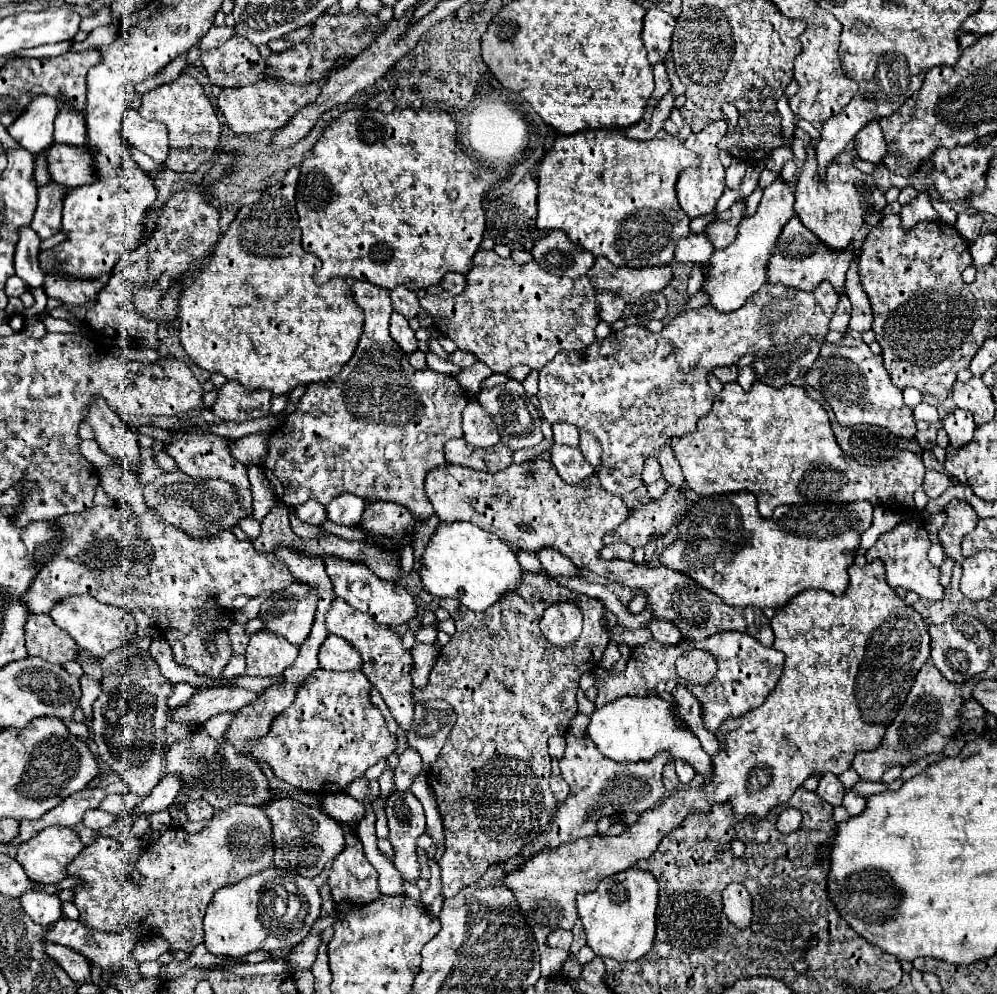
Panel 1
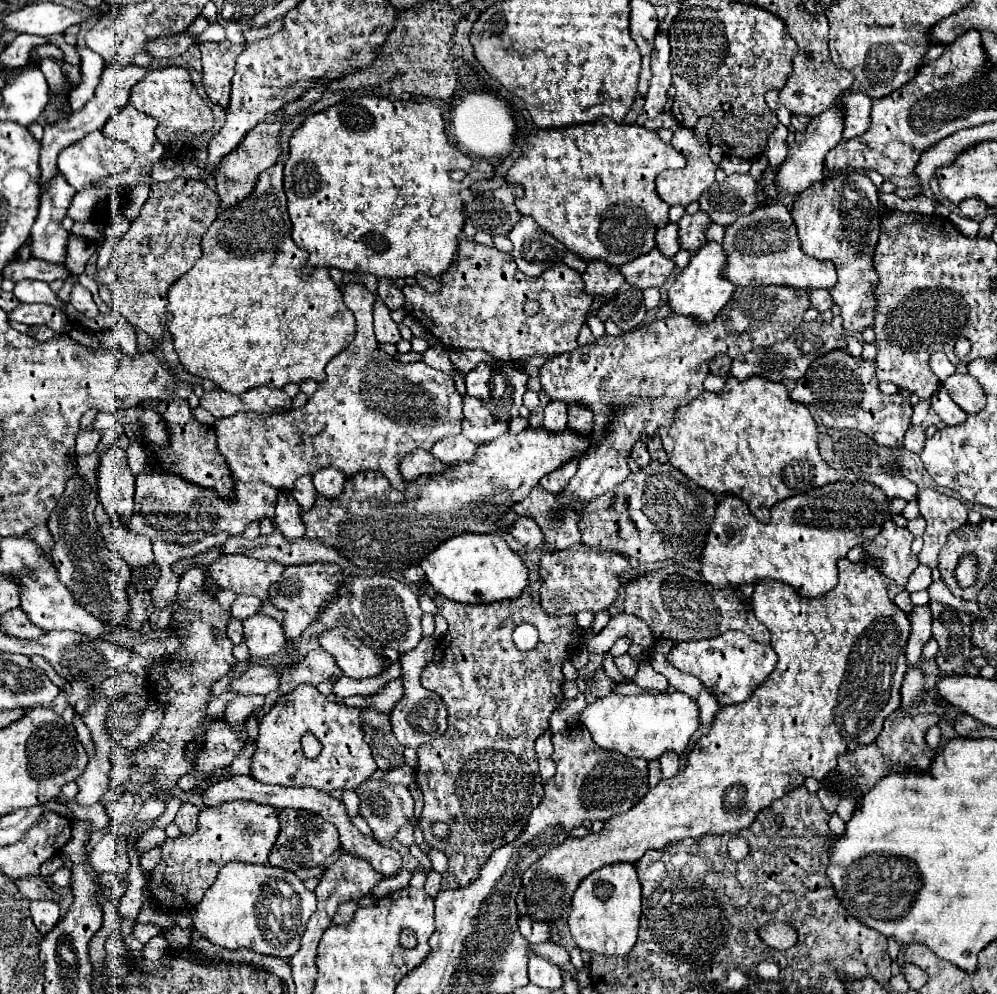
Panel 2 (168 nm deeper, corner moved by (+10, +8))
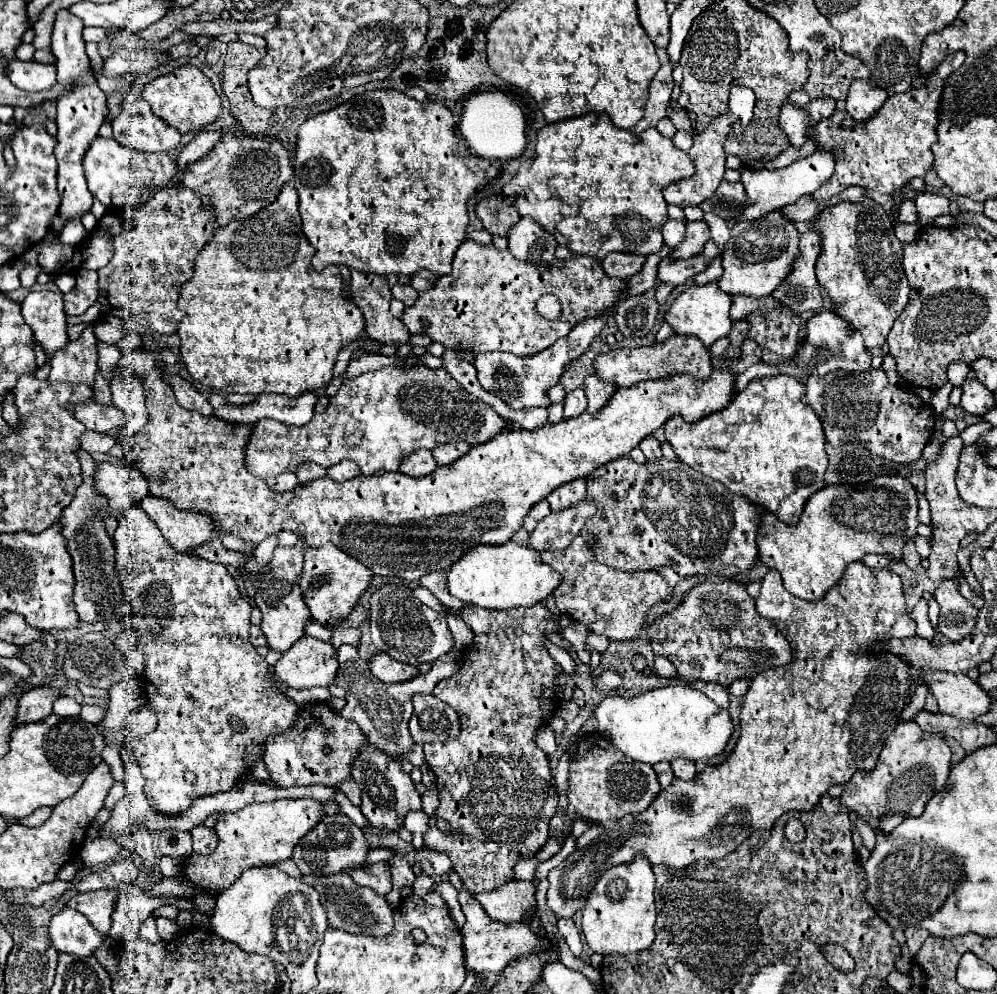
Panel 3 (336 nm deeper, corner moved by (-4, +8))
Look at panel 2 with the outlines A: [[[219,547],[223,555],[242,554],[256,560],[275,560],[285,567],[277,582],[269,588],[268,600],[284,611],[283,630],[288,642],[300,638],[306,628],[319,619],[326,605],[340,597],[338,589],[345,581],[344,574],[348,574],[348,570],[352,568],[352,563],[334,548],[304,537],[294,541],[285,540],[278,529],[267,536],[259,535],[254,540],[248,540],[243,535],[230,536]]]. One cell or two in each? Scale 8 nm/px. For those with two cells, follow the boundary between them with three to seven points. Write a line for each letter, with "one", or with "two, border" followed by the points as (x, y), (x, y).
A: two, border (284, 566), (298, 563), (328, 562), (335, 563), (344, 573)

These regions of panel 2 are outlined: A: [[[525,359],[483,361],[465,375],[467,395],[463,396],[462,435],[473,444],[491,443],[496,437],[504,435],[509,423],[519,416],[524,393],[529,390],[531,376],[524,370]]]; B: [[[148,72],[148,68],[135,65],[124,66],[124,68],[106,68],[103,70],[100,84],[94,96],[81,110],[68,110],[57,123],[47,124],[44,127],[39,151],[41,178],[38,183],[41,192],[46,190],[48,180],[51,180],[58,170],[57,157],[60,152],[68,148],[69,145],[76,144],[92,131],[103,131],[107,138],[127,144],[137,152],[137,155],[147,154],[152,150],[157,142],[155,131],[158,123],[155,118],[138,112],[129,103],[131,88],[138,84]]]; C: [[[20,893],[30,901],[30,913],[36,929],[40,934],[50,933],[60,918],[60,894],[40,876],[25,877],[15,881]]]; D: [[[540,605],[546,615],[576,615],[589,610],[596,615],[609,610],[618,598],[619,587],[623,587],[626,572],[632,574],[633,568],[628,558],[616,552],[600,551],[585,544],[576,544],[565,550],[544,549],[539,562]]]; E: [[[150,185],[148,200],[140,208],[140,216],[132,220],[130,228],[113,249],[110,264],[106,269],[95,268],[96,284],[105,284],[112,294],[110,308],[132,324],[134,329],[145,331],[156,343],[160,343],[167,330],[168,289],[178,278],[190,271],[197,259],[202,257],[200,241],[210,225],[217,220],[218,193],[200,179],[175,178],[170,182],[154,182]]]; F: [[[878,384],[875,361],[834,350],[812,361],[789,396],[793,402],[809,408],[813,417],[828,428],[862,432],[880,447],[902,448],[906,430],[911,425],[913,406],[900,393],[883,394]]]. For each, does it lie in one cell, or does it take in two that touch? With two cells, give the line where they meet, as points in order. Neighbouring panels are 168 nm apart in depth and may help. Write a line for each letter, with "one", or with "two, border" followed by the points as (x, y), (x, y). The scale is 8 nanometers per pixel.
A: two, border (466, 395), (476, 397), (498, 419), (508, 423)
B: two, border (128, 104), (118, 109), (105, 122), (103, 130)
C: two, border (30, 901), (32, 899), (47, 899), (58, 903)
D: one
E: one
F: one

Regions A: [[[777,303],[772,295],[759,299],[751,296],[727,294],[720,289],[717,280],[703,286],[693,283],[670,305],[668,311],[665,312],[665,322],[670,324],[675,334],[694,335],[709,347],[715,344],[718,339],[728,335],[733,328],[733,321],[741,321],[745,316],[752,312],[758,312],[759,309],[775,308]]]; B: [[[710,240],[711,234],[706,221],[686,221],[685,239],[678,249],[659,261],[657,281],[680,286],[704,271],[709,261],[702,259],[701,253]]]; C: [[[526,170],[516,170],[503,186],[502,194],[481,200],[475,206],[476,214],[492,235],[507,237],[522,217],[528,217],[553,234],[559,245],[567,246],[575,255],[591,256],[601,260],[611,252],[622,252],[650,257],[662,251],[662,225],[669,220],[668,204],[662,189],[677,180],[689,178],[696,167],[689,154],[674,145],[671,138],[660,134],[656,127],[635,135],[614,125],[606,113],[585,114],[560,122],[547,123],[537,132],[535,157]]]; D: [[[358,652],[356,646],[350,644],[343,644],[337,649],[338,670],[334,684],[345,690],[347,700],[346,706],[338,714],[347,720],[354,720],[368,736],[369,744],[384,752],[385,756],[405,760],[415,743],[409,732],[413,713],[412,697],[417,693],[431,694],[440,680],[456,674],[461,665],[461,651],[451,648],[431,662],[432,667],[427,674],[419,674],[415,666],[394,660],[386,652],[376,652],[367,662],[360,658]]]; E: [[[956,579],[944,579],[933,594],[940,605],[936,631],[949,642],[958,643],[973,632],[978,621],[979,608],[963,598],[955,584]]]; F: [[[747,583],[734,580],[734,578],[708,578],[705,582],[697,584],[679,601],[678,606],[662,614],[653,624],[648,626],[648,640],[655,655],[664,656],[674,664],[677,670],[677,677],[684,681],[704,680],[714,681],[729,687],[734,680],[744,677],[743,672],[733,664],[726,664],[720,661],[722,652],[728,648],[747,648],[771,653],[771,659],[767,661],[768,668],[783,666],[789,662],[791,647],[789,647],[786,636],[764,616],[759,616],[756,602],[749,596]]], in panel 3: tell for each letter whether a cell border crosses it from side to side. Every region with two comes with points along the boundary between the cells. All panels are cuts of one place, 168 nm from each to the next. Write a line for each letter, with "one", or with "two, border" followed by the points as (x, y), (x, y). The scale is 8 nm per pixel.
A: two, border (732, 295), (729, 317), (733, 320)
B: two, border (700, 255), (692, 255), (689, 258), (672, 258), (669, 256)
C: two, border (502, 194), (505, 194), (512, 200), (512, 205), (523, 216)
D: two, border (367, 662), (367, 668), (381, 681), (388, 683), (399, 682), (419, 674)
E: one
F: one

